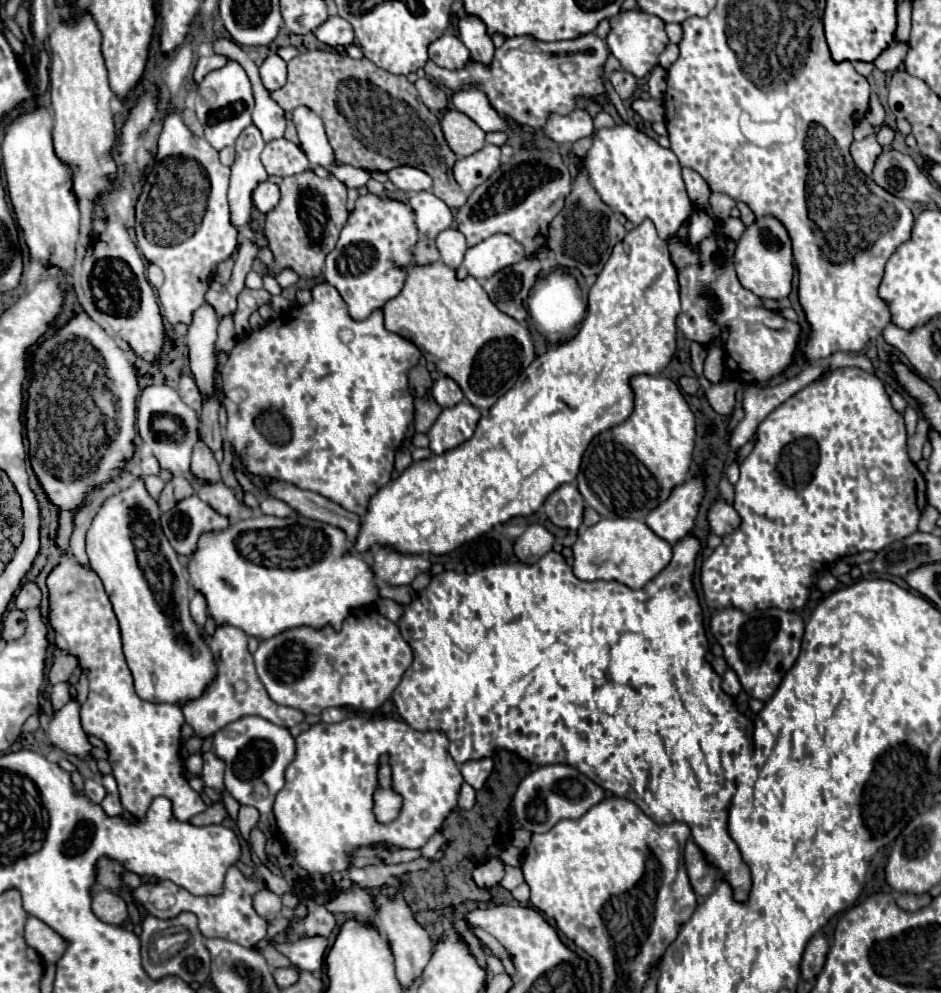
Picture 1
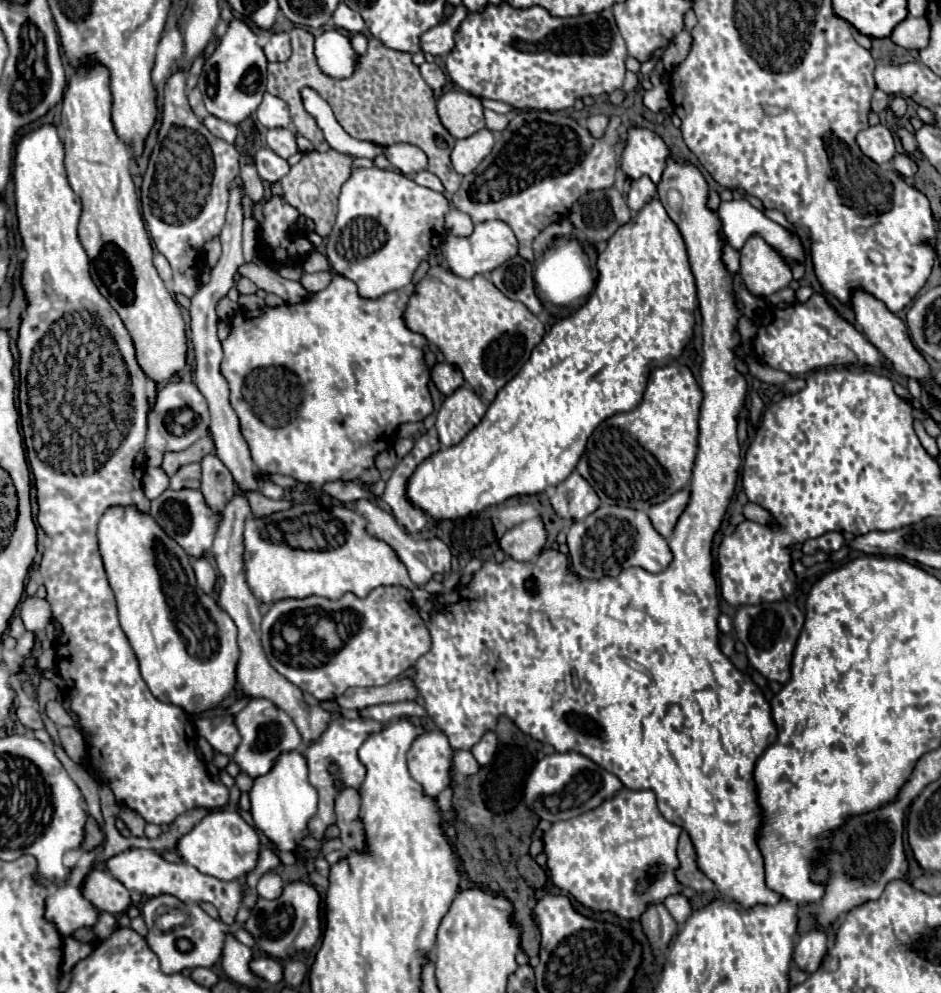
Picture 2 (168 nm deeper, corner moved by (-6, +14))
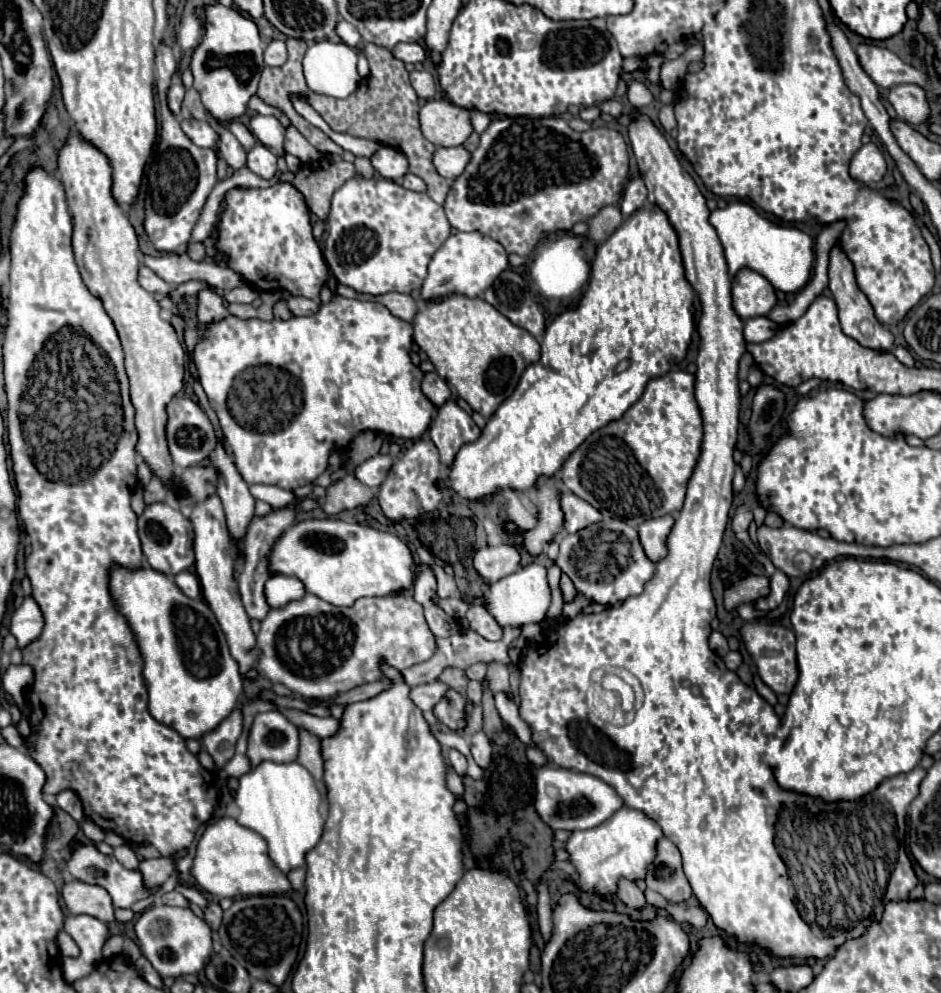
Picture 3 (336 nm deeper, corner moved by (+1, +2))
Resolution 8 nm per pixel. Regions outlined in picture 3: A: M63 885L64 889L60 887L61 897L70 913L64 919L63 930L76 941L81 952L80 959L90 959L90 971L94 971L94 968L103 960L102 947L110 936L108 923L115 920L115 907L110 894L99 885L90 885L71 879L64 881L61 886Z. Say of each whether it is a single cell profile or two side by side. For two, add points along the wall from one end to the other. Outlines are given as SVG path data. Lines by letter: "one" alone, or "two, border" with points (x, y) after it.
A: two, border (70, 915), (87, 914), (107, 924)

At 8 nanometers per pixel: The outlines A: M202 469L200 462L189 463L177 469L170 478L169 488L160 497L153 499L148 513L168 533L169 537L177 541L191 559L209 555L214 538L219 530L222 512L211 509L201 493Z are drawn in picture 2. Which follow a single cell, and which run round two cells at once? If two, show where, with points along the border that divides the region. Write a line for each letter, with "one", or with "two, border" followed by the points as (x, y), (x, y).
A: two, border (169, 488), (175, 490), (186, 487), (199, 489)

